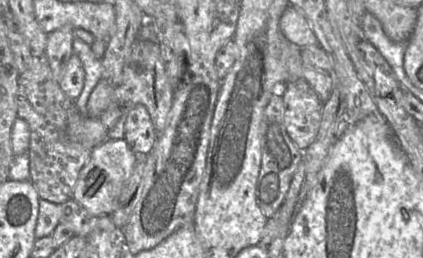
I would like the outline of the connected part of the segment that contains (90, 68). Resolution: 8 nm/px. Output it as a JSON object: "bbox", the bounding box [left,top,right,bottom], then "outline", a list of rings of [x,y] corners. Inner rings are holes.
{"bbox":[73,38,102,116],"outline":[[[78,38],[73,41],[73,51],[74,55],[80,58],[85,71],[84,87],[75,100],[75,105],[82,115],[89,116],[87,104],[91,93],[102,79],[102,64],[101,60],[95,57],[91,45]]]}

